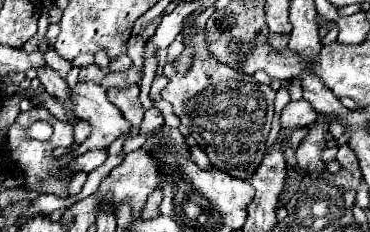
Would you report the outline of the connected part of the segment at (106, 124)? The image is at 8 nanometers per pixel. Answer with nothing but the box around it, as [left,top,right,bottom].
[71,82,133,157]

